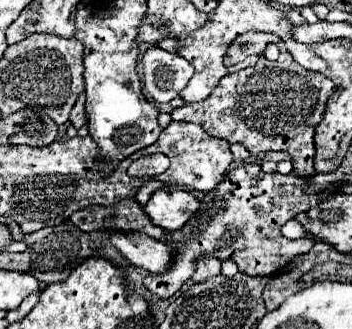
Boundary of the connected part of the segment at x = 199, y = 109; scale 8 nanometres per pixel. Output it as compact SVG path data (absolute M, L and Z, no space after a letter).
M279 45L279 59L277 61L263 61L259 59L255 67L243 69L239 73L229 73L225 75L219 85L213 89L213 93L201 101L201 103L187 103L171 113L175 121L193 121L199 123L209 135L221 137L229 143L241 143L249 149L249 153L265 153L265 151L285 151L291 155L291 159L305 159L311 157L311 169L293 169L295 175L299 177L311 177L315 173L313 169L313 155L315 155L315 145L313 145L313 135L315 127L321 123L323 113L327 109L329 97L335 93L335 83L327 79L321 73L309 71L305 67L299 67L291 55L287 53L285 45Z

